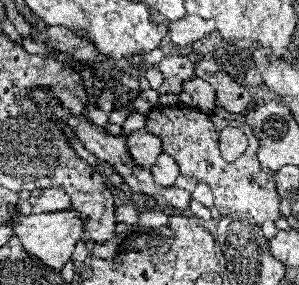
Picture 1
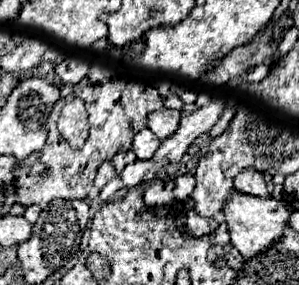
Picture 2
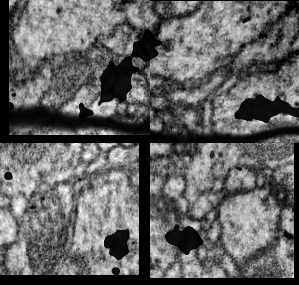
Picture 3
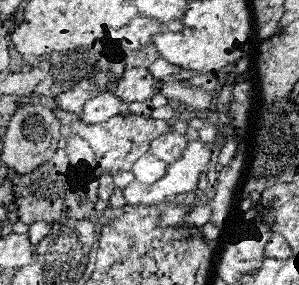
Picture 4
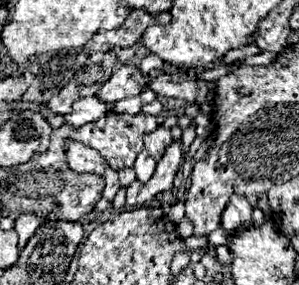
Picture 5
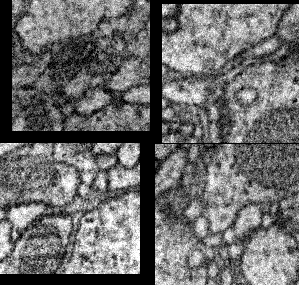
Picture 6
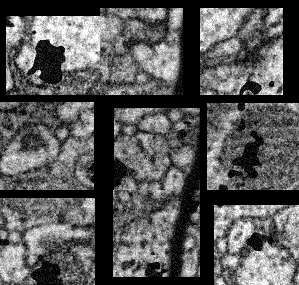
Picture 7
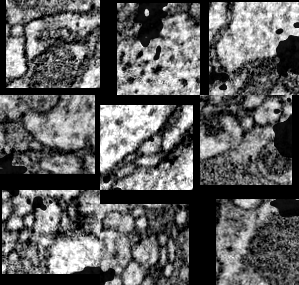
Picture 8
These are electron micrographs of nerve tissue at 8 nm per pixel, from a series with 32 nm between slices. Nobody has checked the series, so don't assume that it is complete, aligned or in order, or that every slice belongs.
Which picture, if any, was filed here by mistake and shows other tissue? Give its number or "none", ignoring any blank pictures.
none

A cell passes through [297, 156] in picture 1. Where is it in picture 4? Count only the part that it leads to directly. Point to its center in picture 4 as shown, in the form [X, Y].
[32, 139]

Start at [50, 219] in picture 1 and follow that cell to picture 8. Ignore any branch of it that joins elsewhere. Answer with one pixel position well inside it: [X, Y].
[76, 263]

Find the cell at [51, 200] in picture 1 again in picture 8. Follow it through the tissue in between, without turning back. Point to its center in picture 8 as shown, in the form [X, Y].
[47, 216]

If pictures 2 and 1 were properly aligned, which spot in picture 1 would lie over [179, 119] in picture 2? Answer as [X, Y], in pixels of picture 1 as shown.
[128, 142]

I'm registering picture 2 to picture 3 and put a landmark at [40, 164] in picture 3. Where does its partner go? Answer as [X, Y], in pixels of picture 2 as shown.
[55, 184]

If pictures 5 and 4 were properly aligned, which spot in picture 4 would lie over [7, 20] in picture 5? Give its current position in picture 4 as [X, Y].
[18, 24]

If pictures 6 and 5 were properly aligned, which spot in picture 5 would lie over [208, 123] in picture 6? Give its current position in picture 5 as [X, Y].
[196, 116]

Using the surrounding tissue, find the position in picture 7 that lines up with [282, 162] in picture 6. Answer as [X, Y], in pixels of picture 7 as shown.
[272, 166]

